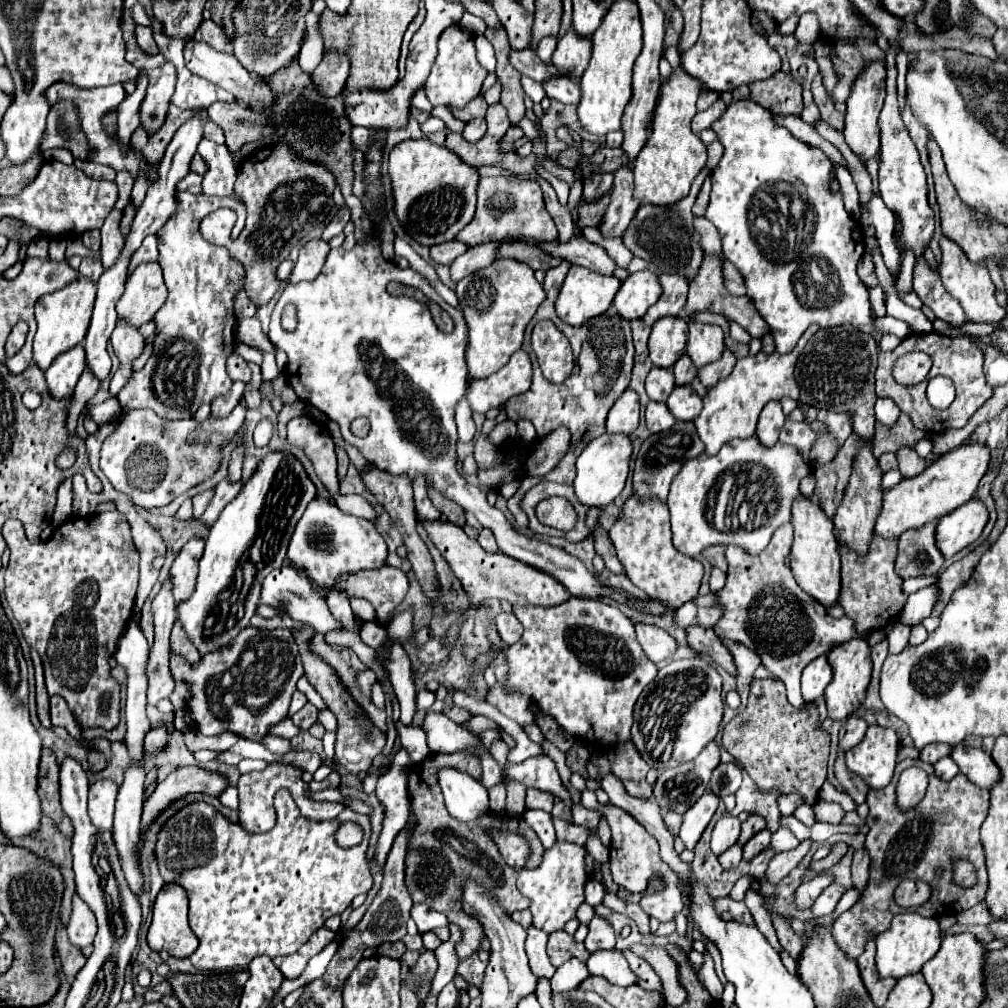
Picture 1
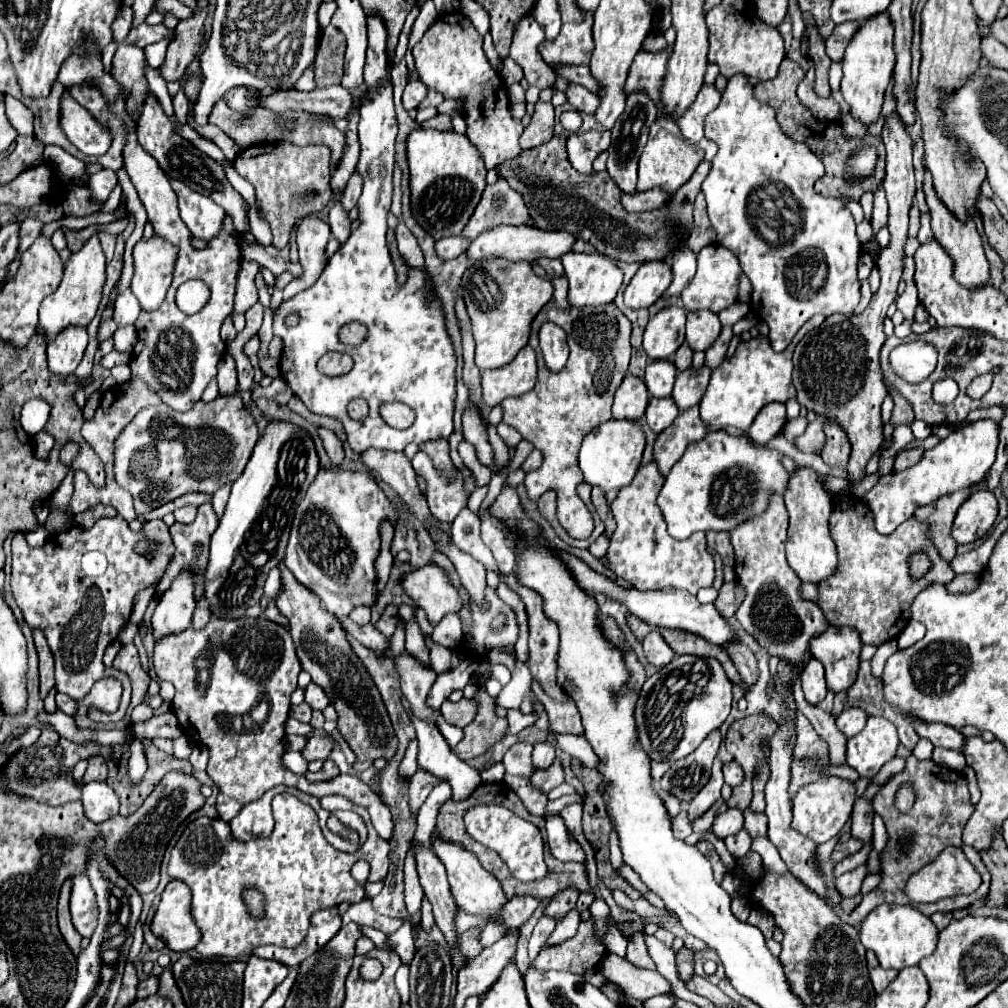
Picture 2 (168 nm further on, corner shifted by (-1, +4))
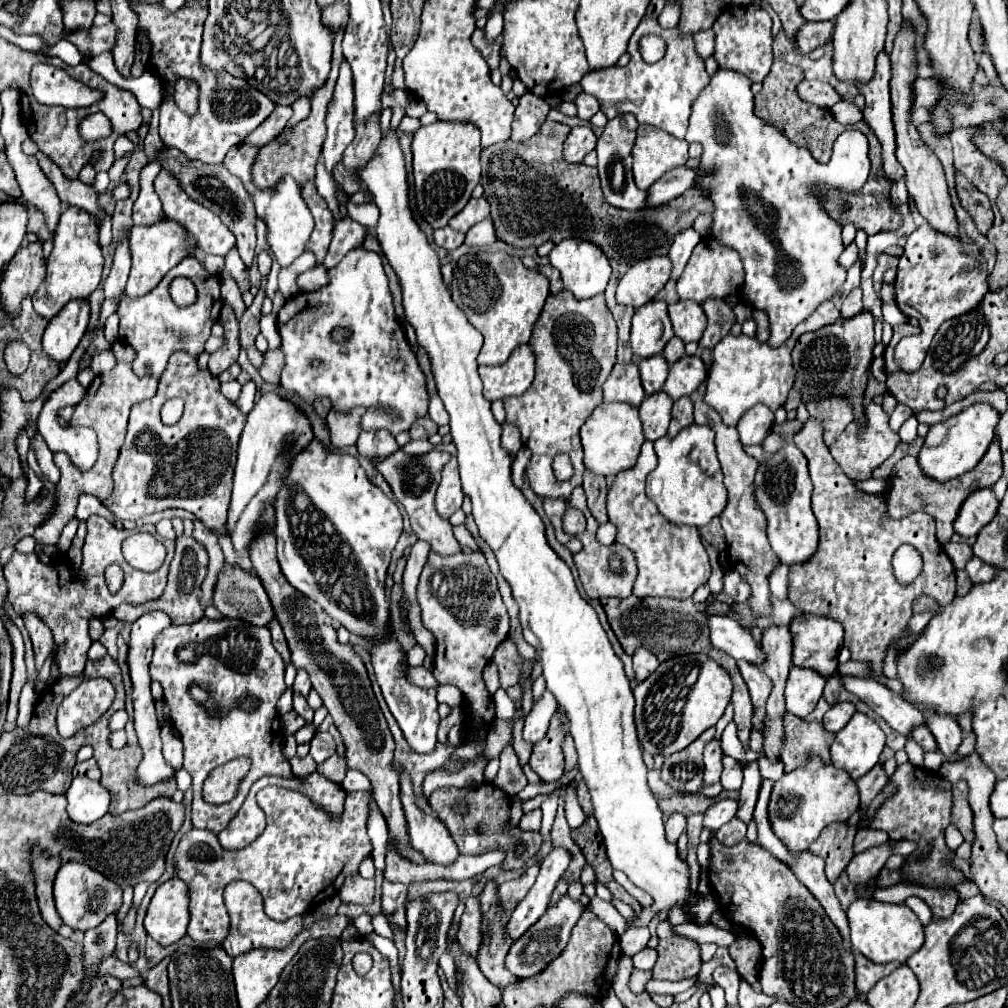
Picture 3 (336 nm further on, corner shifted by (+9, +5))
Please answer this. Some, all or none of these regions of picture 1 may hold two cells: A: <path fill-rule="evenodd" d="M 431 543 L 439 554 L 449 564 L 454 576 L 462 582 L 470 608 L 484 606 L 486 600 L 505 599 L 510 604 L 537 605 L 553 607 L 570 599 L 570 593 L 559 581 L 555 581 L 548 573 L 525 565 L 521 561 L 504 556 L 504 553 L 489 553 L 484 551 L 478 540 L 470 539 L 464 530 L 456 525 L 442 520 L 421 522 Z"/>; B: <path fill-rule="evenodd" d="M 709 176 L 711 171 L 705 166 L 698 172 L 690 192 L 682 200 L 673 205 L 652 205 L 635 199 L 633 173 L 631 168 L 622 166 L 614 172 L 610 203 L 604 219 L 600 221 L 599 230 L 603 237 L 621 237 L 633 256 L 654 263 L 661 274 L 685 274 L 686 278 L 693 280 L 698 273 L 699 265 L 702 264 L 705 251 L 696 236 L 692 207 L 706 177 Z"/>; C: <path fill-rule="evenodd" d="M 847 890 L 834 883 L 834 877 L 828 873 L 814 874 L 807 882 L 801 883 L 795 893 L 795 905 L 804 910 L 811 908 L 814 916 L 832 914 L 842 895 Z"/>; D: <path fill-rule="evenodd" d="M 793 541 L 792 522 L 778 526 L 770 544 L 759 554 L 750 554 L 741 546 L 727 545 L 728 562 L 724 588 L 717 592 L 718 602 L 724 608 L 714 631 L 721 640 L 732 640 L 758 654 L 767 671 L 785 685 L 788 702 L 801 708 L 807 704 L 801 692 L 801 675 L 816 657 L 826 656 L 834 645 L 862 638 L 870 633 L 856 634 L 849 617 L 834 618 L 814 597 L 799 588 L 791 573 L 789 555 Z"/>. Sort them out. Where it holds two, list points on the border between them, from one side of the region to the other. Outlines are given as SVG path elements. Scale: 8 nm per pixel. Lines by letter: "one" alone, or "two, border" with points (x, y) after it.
A: one
B: two, border (644, 203), (635, 212), (621, 236)
C: two, border (834, 883), (830, 884), (816, 898), (811, 907)
D: one

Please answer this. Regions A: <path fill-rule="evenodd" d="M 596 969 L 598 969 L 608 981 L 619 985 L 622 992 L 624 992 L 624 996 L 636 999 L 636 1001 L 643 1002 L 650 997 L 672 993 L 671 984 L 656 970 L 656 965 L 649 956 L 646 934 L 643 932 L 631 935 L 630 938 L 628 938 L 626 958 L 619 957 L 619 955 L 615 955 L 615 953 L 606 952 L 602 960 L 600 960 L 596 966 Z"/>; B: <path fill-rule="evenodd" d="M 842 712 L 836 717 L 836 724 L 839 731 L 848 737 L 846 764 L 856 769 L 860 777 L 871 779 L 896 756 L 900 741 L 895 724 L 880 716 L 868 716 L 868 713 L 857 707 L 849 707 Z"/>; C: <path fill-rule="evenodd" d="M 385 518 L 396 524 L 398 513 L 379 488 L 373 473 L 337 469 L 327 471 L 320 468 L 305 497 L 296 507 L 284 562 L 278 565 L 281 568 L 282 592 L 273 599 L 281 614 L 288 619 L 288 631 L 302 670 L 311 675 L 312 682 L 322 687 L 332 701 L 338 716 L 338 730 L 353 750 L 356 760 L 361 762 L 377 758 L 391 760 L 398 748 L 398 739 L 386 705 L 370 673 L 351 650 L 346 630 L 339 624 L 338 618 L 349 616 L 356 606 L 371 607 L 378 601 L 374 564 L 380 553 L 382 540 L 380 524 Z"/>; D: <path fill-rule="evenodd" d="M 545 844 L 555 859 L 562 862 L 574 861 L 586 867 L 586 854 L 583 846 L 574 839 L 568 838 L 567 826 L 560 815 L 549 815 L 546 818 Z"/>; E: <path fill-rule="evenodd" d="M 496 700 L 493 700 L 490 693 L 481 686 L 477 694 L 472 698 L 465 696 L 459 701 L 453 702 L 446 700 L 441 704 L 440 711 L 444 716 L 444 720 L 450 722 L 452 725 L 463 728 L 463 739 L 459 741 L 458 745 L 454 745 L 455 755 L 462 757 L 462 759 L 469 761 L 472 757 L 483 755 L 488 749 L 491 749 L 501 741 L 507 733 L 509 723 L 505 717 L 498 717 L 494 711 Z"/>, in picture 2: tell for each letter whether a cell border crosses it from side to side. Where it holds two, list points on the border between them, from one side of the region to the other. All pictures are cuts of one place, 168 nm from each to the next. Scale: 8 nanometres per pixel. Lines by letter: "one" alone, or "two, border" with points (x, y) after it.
A: two, border (626, 958), (640, 967), (655, 970)
B: two, border (868, 716), (864, 727), (848, 738)
C: two, border (284, 562), (283, 565), (289, 572), (318, 598), (321, 605), (338, 617)
D: one
E: two, border (474, 697), (477, 702), (475, 716), (463, 728)

